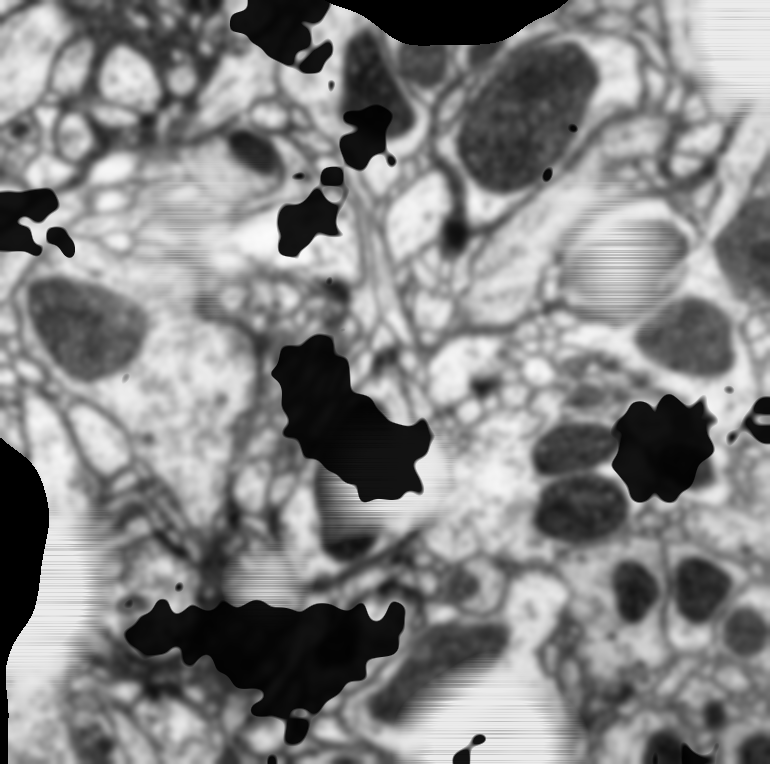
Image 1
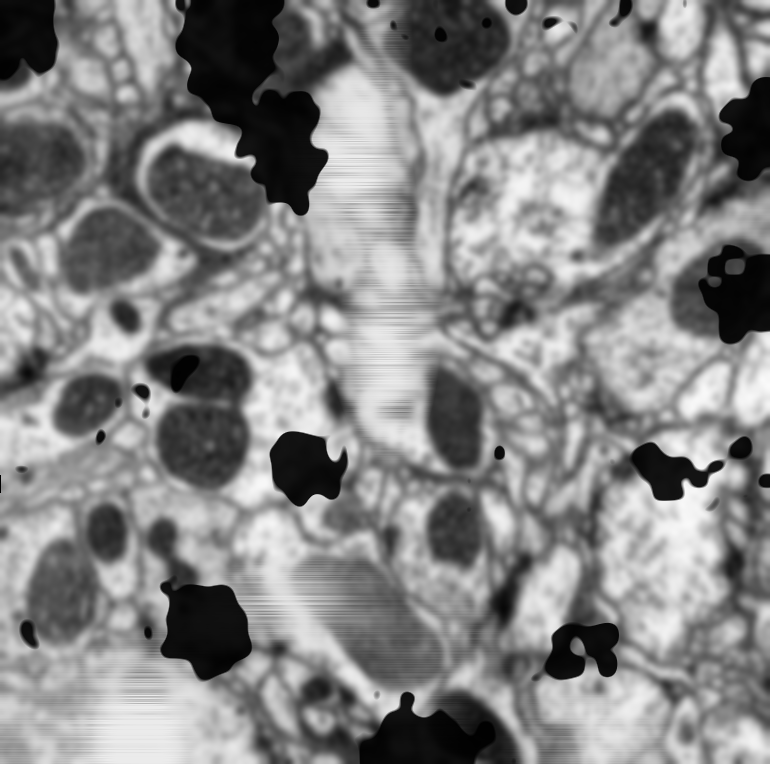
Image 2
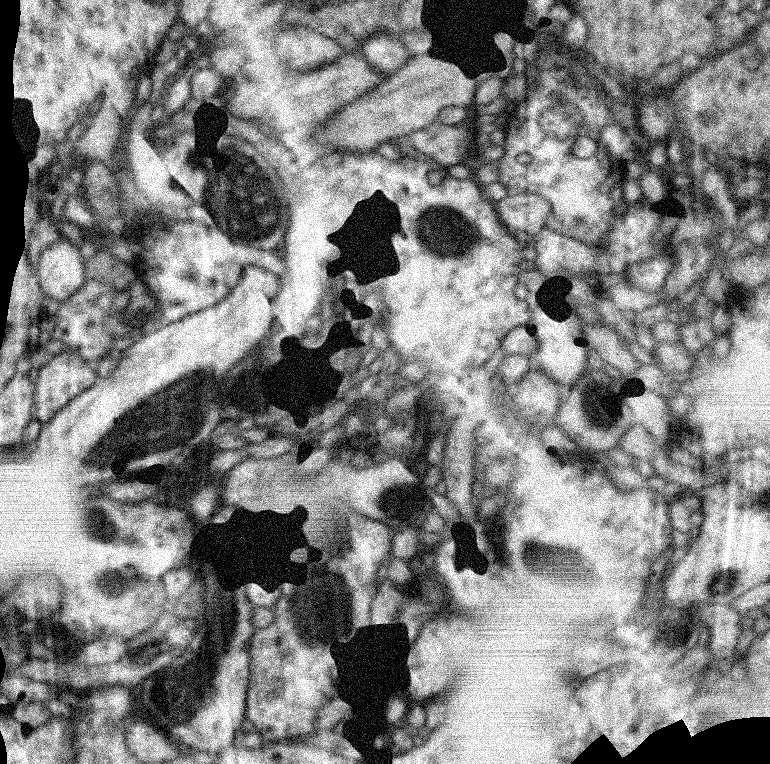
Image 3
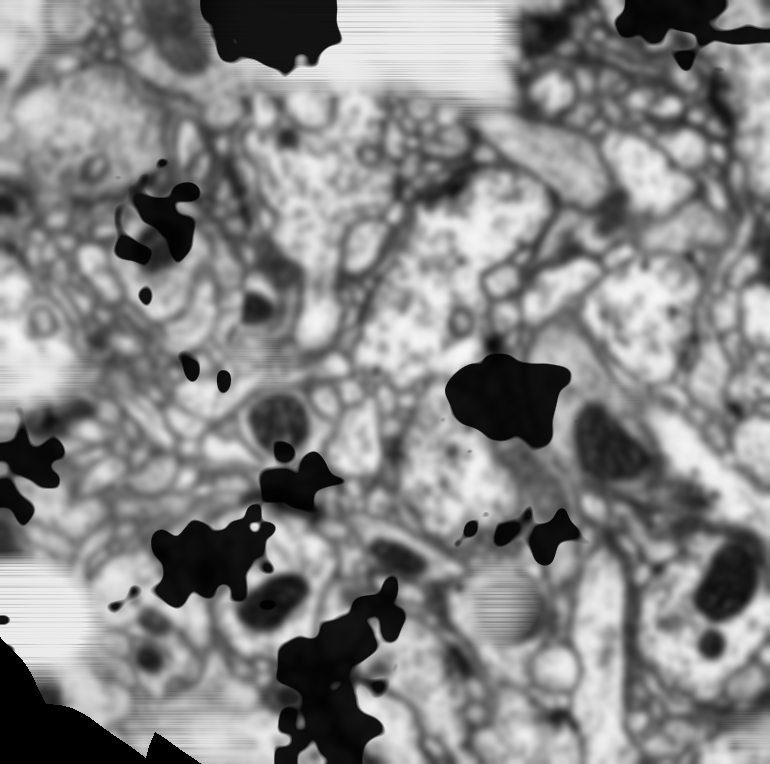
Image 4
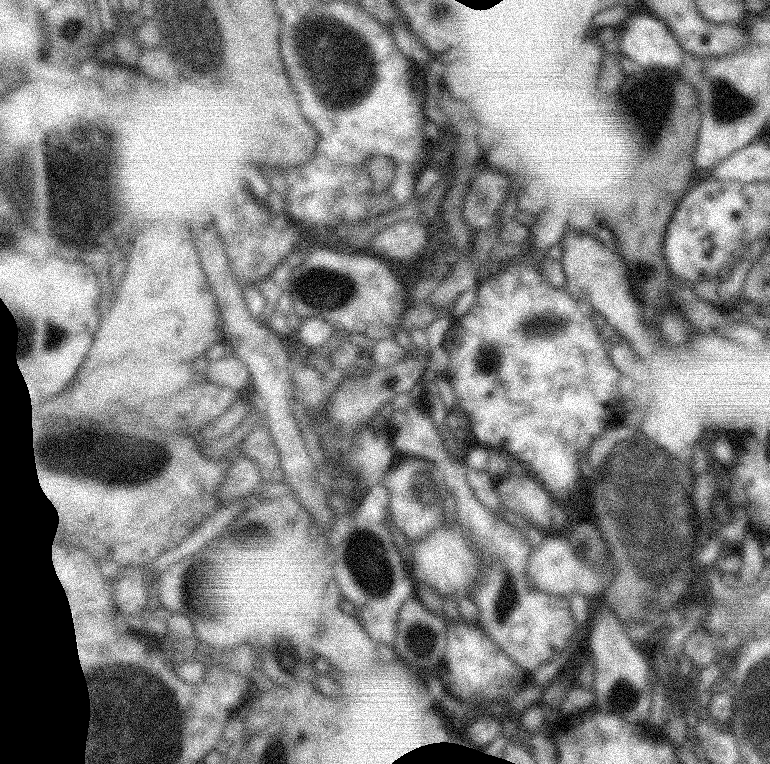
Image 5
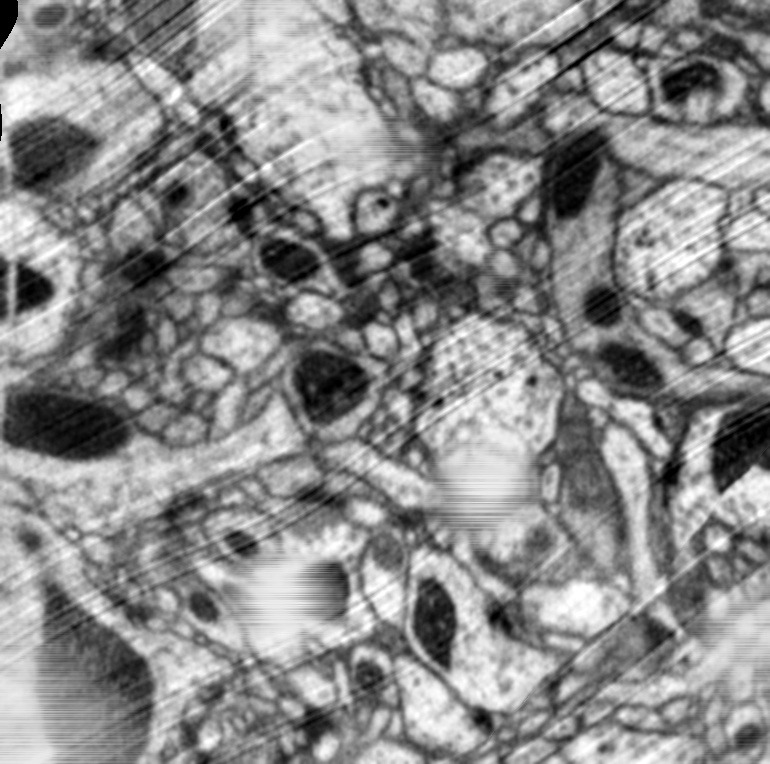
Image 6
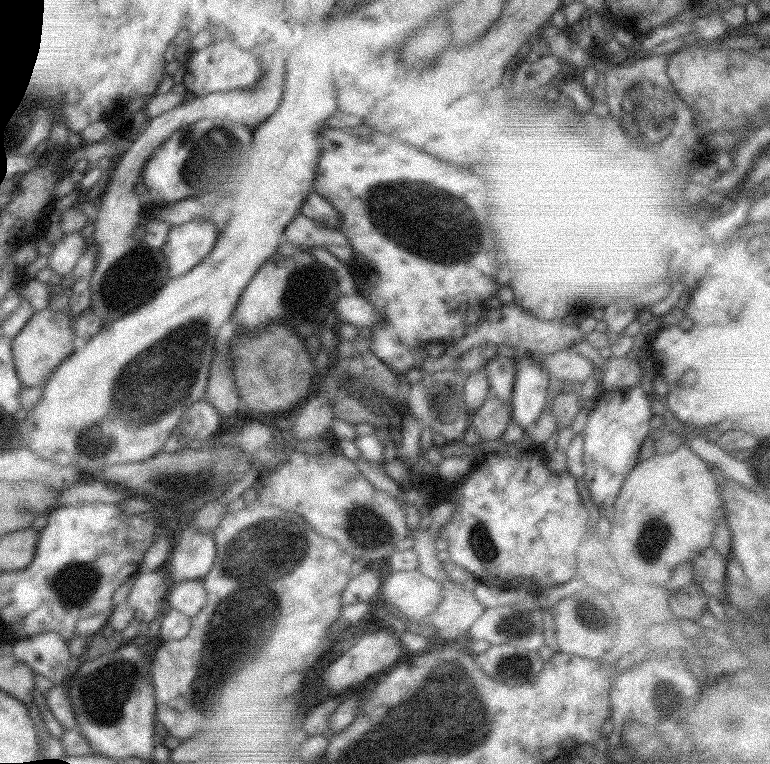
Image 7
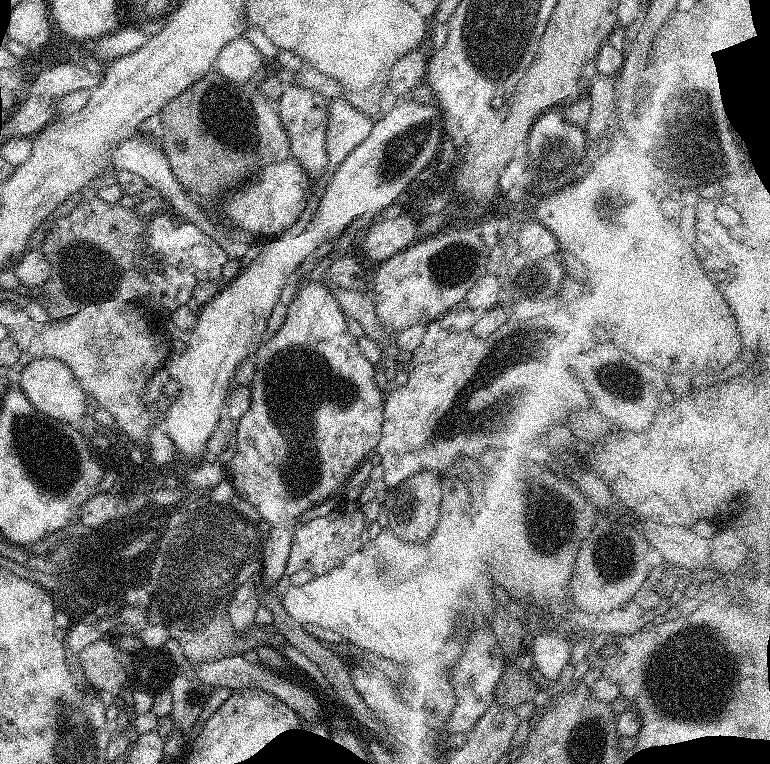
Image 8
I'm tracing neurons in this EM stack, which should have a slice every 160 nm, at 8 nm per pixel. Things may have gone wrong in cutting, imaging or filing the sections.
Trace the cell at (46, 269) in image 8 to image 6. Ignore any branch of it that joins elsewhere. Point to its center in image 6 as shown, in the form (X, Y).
(752, 231)

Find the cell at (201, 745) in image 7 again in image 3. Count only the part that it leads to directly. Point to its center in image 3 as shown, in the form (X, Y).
(332, 711)

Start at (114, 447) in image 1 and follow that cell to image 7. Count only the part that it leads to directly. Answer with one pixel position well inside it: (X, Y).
(46, 338)

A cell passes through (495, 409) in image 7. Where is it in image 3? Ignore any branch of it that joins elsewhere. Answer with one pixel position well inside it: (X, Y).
(535, 399)

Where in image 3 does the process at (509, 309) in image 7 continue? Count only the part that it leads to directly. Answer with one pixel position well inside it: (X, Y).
(606, 344)

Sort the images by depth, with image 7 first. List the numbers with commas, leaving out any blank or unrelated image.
7, 3, 4, 6, 5, 8, 1, 2

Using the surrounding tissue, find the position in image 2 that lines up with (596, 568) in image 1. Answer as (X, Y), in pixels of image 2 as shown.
(209, 520)

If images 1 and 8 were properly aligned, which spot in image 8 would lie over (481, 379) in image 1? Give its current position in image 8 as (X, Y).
(427, 300)

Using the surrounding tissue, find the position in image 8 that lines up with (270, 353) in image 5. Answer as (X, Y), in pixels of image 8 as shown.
(529, 313)

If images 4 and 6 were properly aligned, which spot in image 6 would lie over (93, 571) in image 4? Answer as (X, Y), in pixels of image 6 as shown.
(127, 540)

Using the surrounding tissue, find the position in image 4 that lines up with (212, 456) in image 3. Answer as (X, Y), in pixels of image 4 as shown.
(624, 525)

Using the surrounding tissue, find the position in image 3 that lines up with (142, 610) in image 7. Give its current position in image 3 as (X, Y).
(198, 614)

